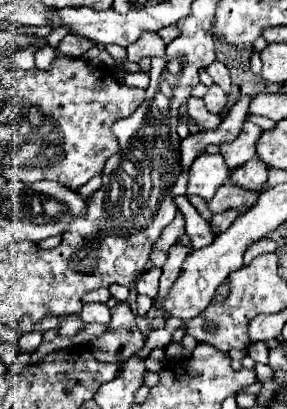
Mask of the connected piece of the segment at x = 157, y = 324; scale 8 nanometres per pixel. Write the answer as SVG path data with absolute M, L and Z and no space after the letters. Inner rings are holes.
M138 316L138 318L136 318L136 324L138 324L138 328L142 328L142 334L144 334L144 336L150 334L150 330L163 328L165 323L166 320L160 320L160 318L156 320L144 320L144 316Z

